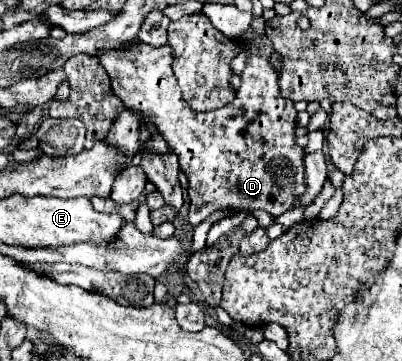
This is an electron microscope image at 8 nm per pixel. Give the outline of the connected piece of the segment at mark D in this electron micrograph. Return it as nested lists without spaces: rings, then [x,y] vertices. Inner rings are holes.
[[[129,42],[127,46],[121,46],[113,52],[101,52],[101,64],[111,76],[111,86],[117,98],[123,100],[125,108],[139,112],[147,118],[151,118],[159,132],[165,136],[167,144],[177,152],[179,166],[189,178],[189,222],[193,226],[199,226],[205,222],[213,212],[219,210],[235,210],[235,212],[253,212],[257,208],[263,208],[271,216],[279,216],[285,212],[285,206],[291,204],[291,196],[303,196],[305,186],[305,150],[295,144],[295,122],[297,122],[297,110],[293,100],[285,100],[281,96],[279,88],[279,74],[271,68],[269,56],[273,52],[269,42],[241,42],[245,50],[253,50],[253,56],[245,64],[245,70],[241,72],[241,88],[237,90],[237,98],[229,102],[229,106],[223,106],[214,112],[197,112],[183,100],[181,90],[177,86],[177,78],[173,76],[173,48],[161,46],[153,48],[143,42]]]

